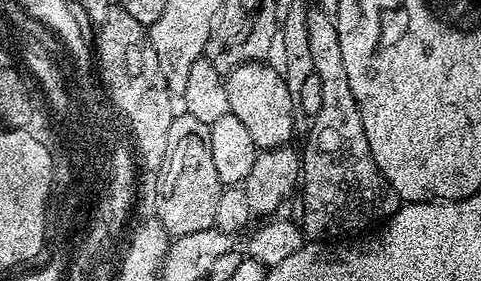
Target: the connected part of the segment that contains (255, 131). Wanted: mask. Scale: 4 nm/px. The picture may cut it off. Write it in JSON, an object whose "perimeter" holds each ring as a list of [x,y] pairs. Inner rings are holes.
{"perimeter":[[[266,61],[242,63],[225,76],[230,114],[248,128],[252,141],[264,151],[285,147],[291,142],[296,116],[296,102],[289,96],[283,72],[277,66],[269,67],[268,64]]]}

